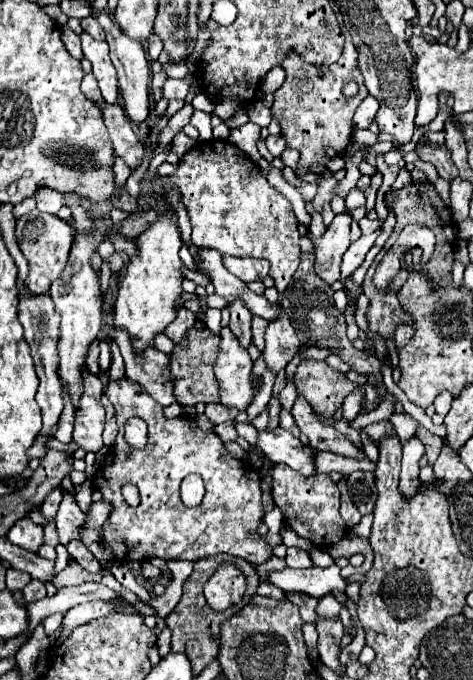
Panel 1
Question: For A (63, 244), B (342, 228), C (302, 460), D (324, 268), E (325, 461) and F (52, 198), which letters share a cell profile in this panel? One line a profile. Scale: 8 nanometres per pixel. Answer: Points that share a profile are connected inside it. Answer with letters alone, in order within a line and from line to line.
A
B D
C
E
F

